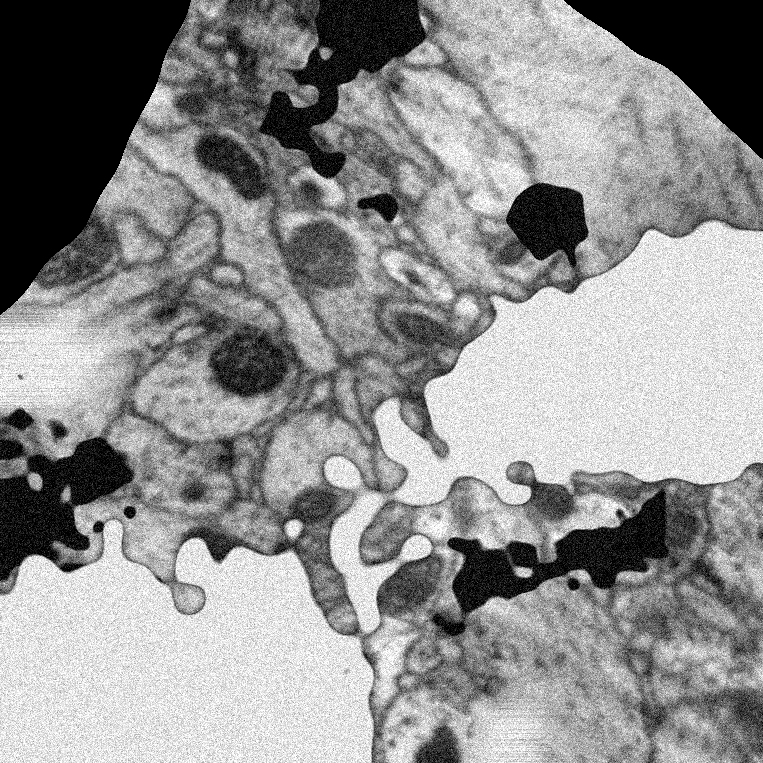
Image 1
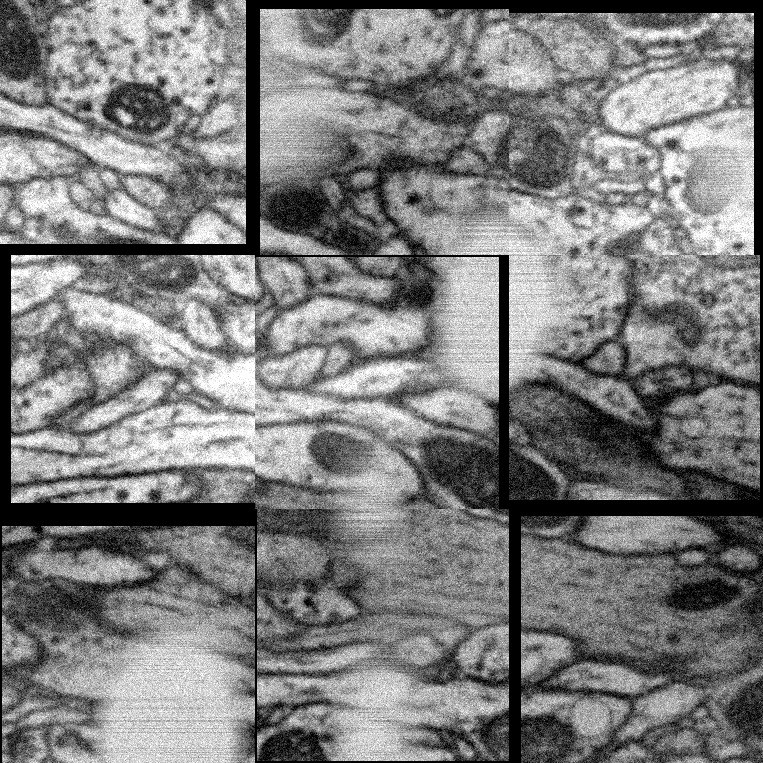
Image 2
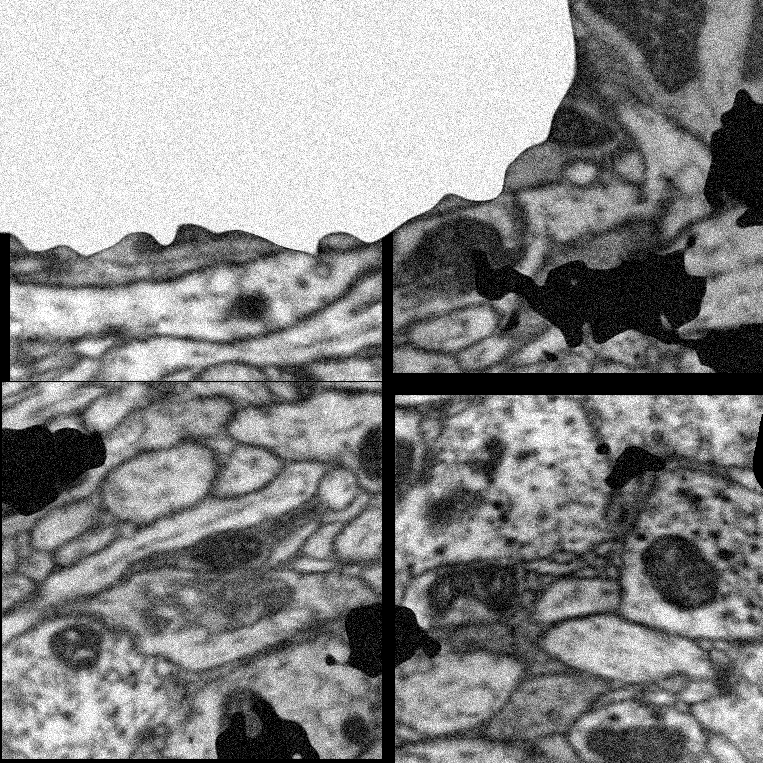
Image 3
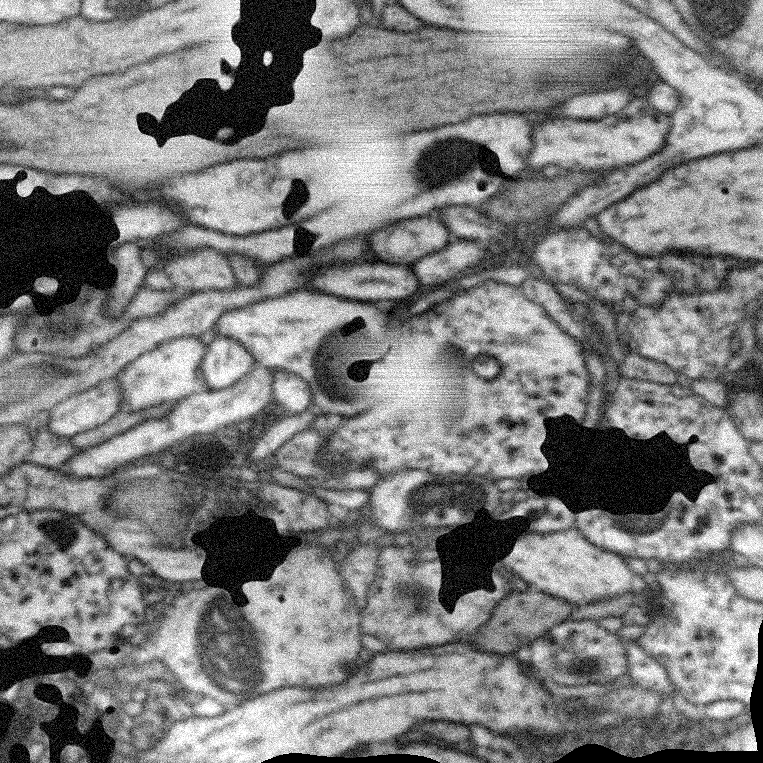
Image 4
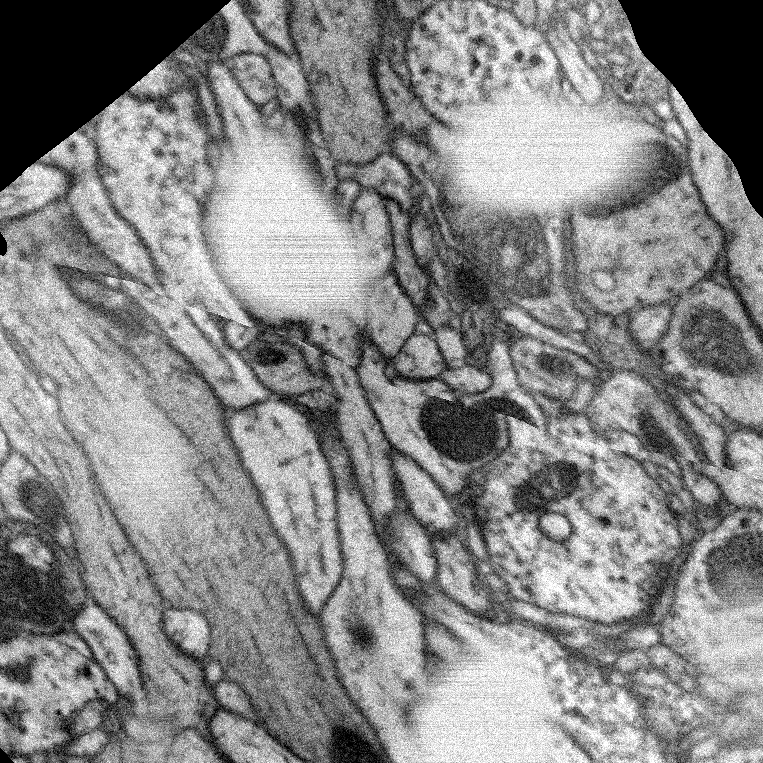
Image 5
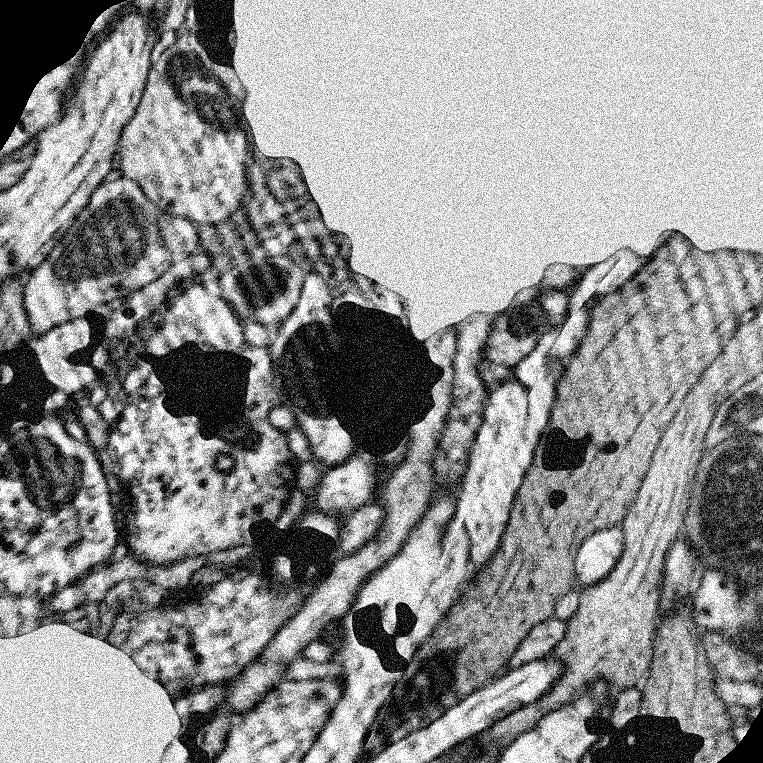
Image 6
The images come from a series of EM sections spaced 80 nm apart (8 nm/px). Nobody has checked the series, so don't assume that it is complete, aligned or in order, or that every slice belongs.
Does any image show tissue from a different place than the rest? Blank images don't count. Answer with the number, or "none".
1

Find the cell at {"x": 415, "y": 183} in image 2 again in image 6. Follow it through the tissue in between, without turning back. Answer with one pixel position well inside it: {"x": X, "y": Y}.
{"x": 162, "y": 451}

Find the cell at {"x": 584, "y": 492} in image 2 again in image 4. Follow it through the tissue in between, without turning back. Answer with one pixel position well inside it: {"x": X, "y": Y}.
{"x": 639, "y": 133}

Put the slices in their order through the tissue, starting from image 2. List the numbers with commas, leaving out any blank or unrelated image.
2, 3, 4, 5, 6

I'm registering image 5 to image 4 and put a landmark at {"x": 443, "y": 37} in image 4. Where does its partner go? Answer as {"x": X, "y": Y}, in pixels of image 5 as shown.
{"x": 256, "y": 707}

